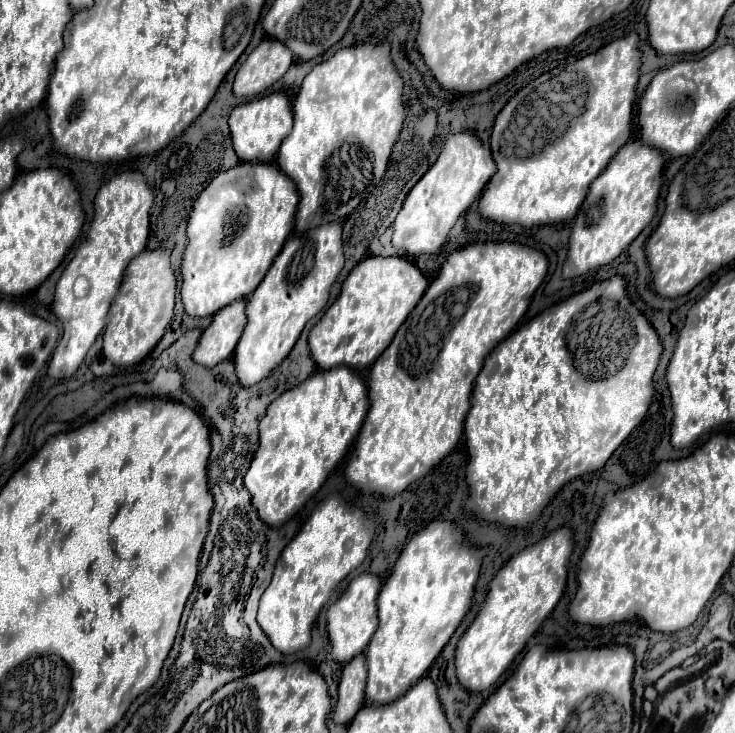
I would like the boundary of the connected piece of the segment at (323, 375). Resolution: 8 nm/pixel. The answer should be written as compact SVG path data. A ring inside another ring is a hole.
M338 366L326 372L322 370L314 372L306 382L284 392L268 406L266 416L260 420L260 446L244 476L244 486L252 496L252 506L258 510L258 516L266 524L270 526L284 524L324 484L334 464L344 458L350 442L358 436L366 412L368 412L366 386L348 366Z

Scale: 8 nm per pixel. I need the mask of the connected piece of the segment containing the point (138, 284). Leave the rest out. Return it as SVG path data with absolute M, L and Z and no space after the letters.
M144 250L126 268L118 294L110 304L110 322L104 330L104 358L114 366L140 364L160 342L164 328L172 320L176 294L176 276L168 250Z

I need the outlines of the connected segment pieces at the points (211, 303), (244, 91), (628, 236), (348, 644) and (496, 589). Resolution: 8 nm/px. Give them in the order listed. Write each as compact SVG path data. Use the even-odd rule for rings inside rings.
M240 162L234 168L218 174L196 198L188 218L188 244L182 252L182 302L190 316L212 316L224 306L248 298L282 250L298 208L298 192L294 182L272 164ZM228 226L236 226L234 236L228 236Z
M274 38L262 40L236 72L232 88L234 94L238 98L258 96L274 82L278 82L284 72L292 66L292 62L294 54L282 42L276 42Z
M630 140L616 152L606 170L592 182L590 192L576 214L574 228L570 234L568 258L564 262L566 278L580 276L588 270L610 264L644 230L644 226L656 214L656 200L660 192L660 176L664 162L666 160L662 152L646 146L640 140Z
M360 574L356 576L346 592L328 608L328 636L332 642L332 658L340 664L350 662L350 658L362 654L376 632L378 626L378 614L376 614L376 598L380 592L380 580L374 574Z
M558 528L534 546L512 556L492 578L476 618L456 646L454 670L460 684L470 692L488 690L512 664L528 638L540 628L558 604L566 586L566 566L572 554L572 532Z

